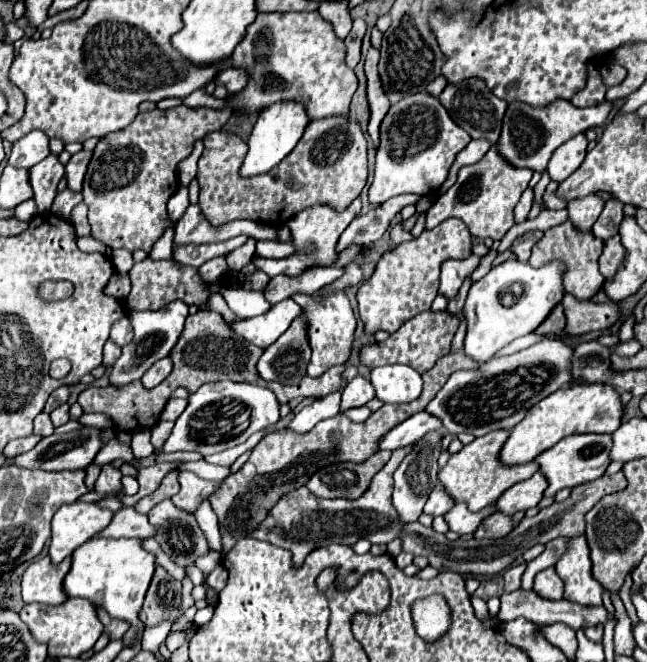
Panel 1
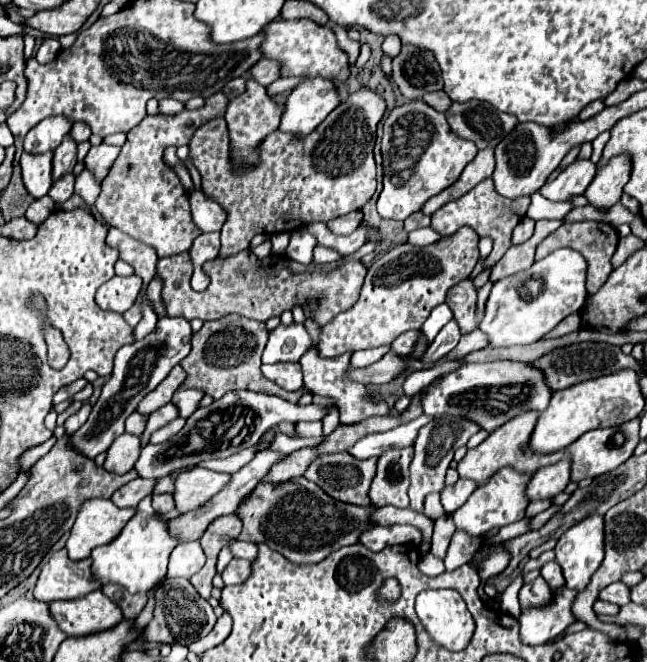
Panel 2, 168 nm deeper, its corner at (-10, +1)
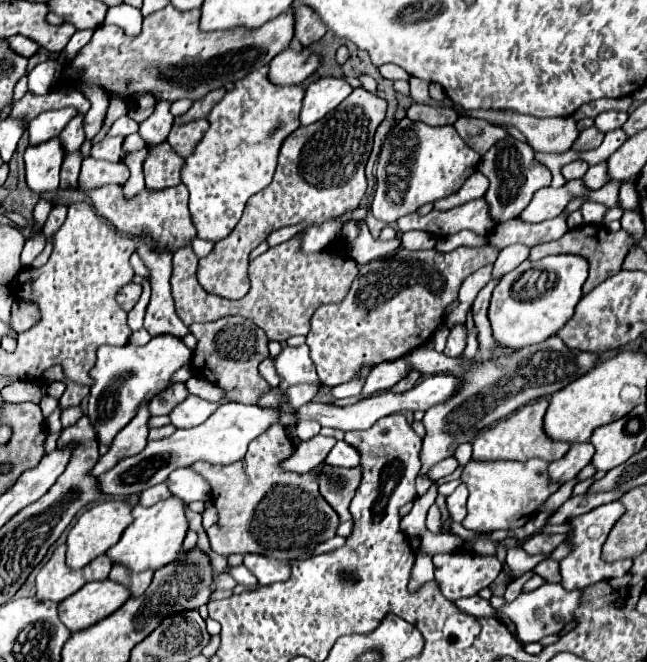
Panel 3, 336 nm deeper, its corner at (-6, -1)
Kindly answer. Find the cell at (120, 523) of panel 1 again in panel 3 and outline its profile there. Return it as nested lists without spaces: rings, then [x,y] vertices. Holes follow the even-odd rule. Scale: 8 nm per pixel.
[[[316,435],[308,441],[304,441],[302,445],[296,447],[294,455],[290,455],[288,459],[284,459],[282,467],[286,471],[296,471],[296,473],[306,473],[310,469],[314,469],[320,461],[326,459],[326,455],[330,453],[330,449],[334,447],[336,439],[334,437],[324,437],[324,435]]]

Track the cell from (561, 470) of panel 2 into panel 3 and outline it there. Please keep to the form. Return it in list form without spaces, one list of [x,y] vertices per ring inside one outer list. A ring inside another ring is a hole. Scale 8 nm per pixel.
[[[590,443],[572,445],[570,451],[562,459],[550,463],[550,467],[548,467],[550,481],[562,485],[562,483],[574,479],[578,475],[578,471],[590,463],[592,455],[594,455],[594,447]]]

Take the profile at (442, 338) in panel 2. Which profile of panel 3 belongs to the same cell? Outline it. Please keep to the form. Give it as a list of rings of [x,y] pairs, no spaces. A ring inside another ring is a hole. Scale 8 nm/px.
[[[412,371],[408,377],[404,377],[404,379],[393,387],[392,392],[403,393],[404,391],[408,391],[408,389],[412,389],[412,387],[414,387],[418,379],[420,379],[420,373],[418,373],[418,371]]]

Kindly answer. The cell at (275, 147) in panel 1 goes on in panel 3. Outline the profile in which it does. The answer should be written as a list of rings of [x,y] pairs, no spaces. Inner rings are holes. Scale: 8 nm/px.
[[[322,77],[312,81],[306,87],[304,99],[302,99],[302,111],[300,111],[300,125],[310,125],[322,119],[328,111],[338,107],[348,95],[352,93],[352,87],[336,77]]]

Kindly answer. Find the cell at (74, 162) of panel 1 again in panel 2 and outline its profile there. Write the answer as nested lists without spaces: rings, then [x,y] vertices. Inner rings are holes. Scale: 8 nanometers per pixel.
[[[100,143],[96,147],[92,147],[84,159],[86,163],[86,169],[94,169],[96,177],[98,179],[104,179],[114,163],[114,159],[118,157],[120,153],[120,147],[116,145],[106,145],[106,143]]]

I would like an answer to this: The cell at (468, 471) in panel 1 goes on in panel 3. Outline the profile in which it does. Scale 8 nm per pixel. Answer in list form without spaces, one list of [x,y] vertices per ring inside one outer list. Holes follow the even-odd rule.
[[[538,399],[532,401],[524,407],[520,407],[518,411],[510,413],[506,419],[498,421],[494,427],[488,427],[484,431],[480,431],[472,443],[474,451],[472,451],[472,461],[498,461],[498,459],[514,459],[514,461],[528,461],[528,459],[546,459],[548,463],[560,459],[566,455],[570,443],[562,443],[562,441],[552,441],[544,435],[542,429],[542,419],[548,407],[548,399]]]

